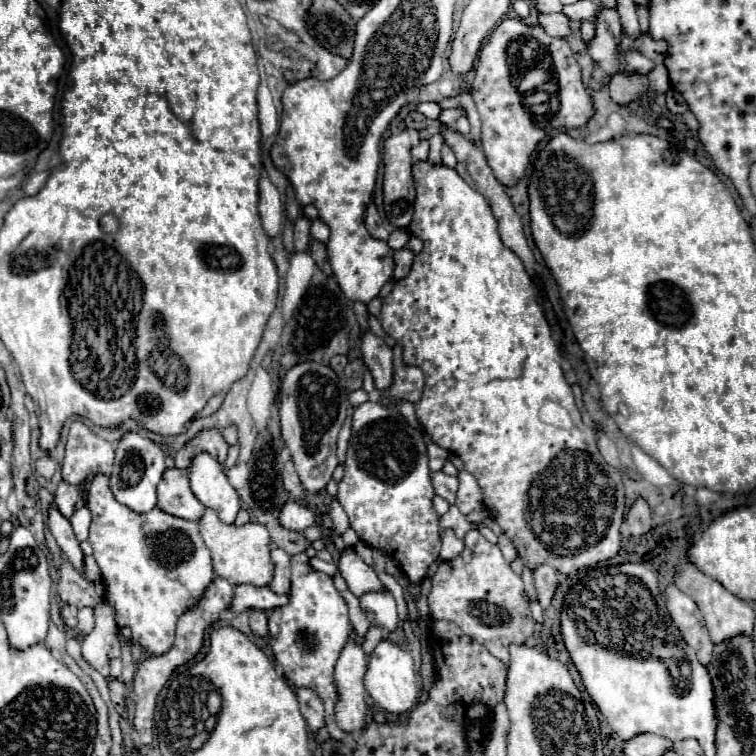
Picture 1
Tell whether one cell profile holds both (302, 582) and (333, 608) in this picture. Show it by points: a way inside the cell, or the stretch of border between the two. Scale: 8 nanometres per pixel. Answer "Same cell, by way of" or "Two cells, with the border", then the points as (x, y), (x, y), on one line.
Same cell, by way of (318, 593)

